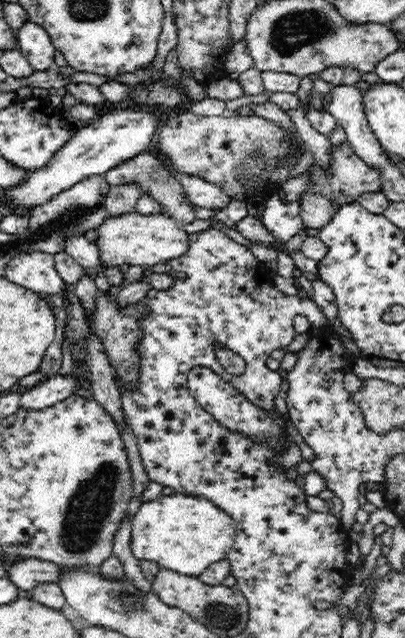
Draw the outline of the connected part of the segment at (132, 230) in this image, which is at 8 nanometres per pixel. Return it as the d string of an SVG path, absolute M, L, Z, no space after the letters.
M137 212L112 217L105 220L97 229L97 240L94 242L100 250L100 264L97 267L88 269L88 274L95 280L99 267L108 269L110 266L120 266L123 263L128 265L140 265L143 268L150 265L158 265L158 263L167 263L170 259L174 259L184 255L189 247L189 234L182 228L182 224L178 223L168 215L154 213L154 215L140 214Z

